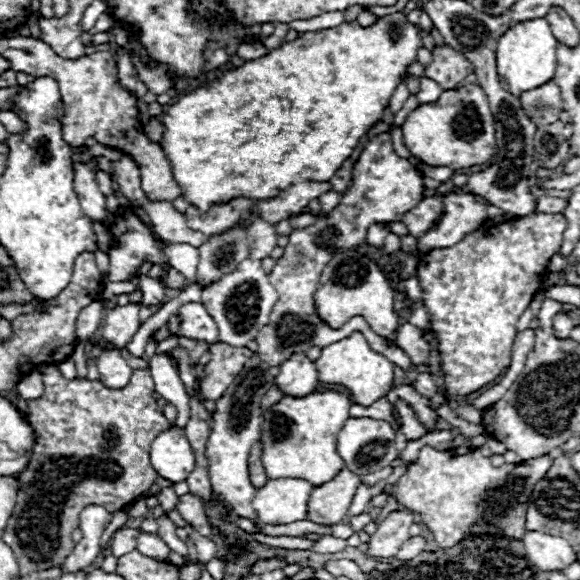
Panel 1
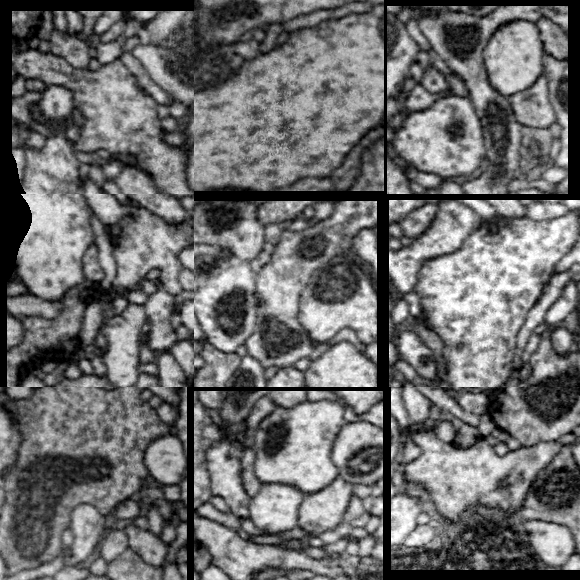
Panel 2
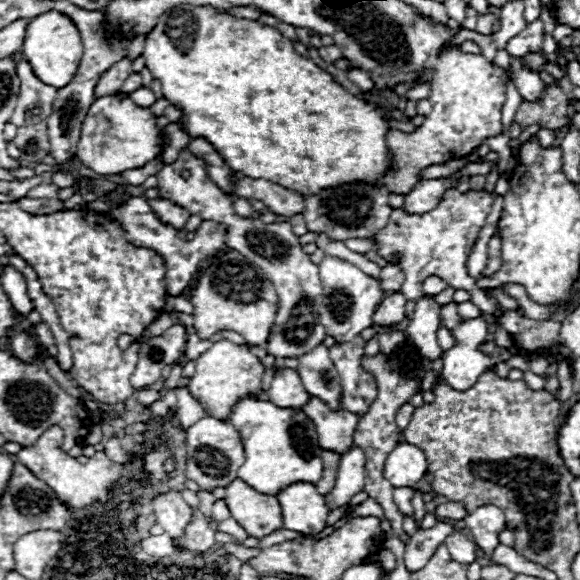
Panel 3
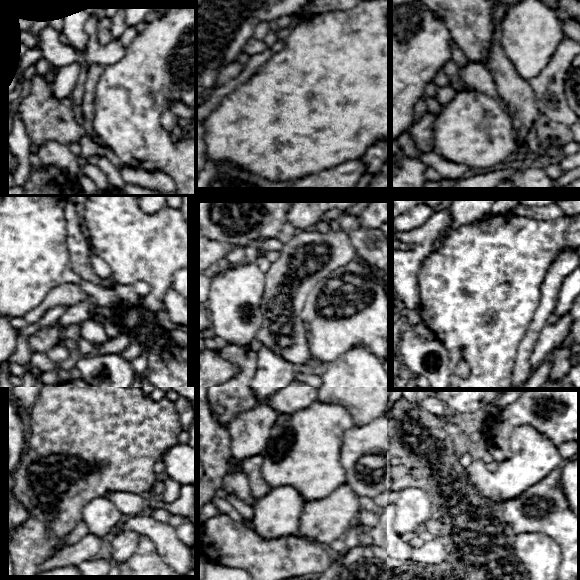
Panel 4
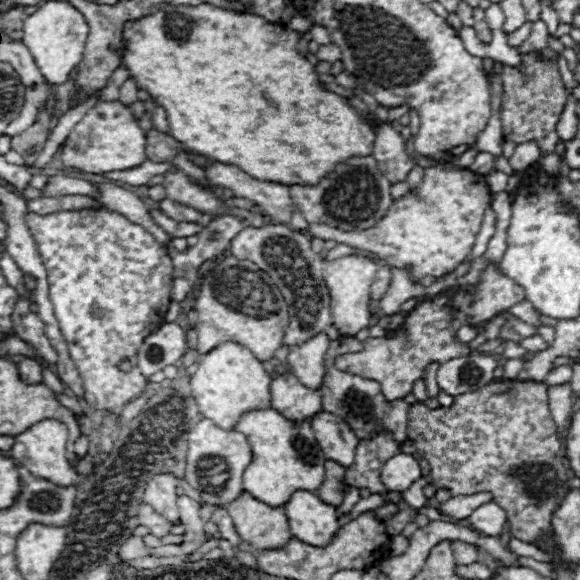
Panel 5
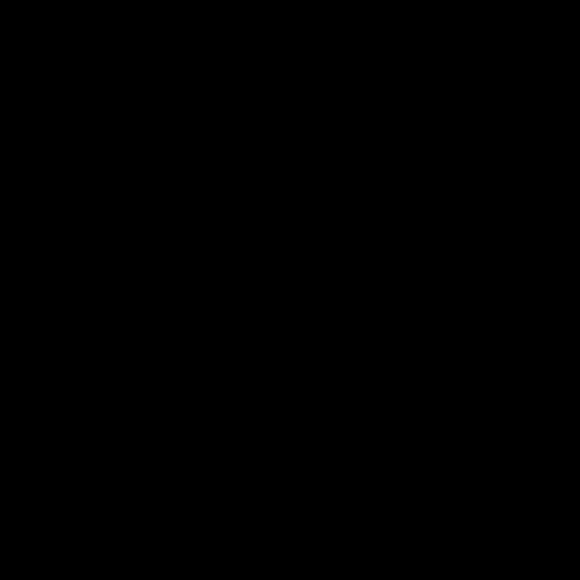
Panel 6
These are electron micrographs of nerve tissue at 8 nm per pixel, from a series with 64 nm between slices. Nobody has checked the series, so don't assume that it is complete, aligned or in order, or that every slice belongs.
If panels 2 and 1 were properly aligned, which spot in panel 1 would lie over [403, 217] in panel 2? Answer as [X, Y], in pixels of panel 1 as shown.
[401, 211]

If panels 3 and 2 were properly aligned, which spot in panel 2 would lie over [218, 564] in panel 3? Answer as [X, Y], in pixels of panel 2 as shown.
[356, 568]

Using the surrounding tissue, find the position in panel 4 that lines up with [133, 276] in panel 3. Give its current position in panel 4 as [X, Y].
[453, 283]

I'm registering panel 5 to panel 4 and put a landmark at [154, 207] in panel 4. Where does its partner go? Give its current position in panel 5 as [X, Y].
[418, 204]

